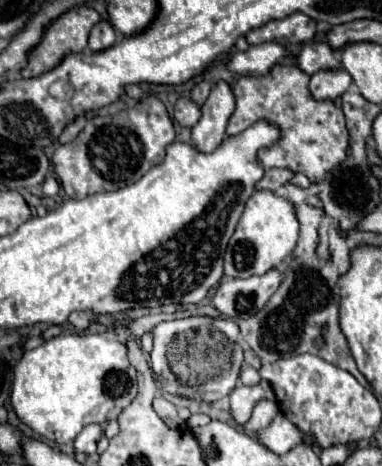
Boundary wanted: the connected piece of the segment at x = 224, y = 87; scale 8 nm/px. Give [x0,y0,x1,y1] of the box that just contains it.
[191,82,235,154]

